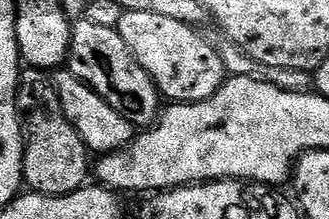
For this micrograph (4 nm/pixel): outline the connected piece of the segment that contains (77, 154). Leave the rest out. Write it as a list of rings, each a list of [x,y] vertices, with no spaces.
[[[27,66],[19,74],[18,114],[22,117],[26,141],[24,165],[22,166],[25,186],[36,195],[67,195],[87,186],[89,179],[86,178],[89,175],[91,178],[92,175],[92,153],[84,145],[80,133],[76,133],[76,129],[72,129],[72,121],[68,121],[68,117],[64,117],[64,109],[60,105],[60,97],[54,87],[54,80],[45,70]]]

